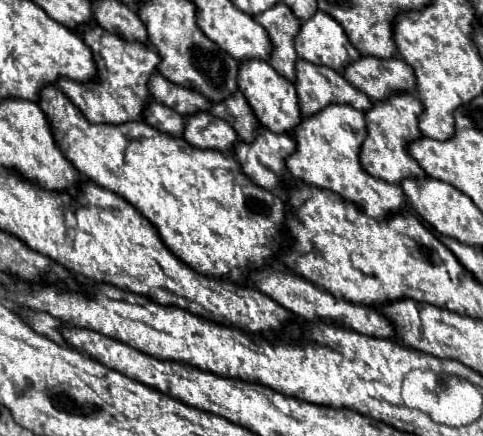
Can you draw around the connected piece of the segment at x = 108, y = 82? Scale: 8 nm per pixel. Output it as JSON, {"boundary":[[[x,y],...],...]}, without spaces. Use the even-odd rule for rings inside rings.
{"boundary":[[[83,23],[75,27],[85,41],[85,45],[93,51],[93,59],[97,65],[97,75],[91,81],[73,81],[67,77],[57,79],[57,87],[73,101],[73,105],[91,121],[91,123],[125,123],[125,121],[141,121],[143,107],[147,105],[149,91],[147,79],[157,69],[159,57],[157,51],[139,41],[121,39],[101,25]]]}

